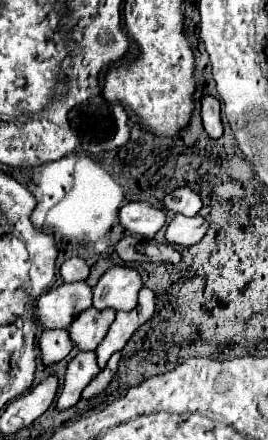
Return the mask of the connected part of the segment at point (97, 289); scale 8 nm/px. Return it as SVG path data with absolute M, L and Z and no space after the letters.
M109 267L93 287L93 307L113 307L117 311L131 311L137 305L137 293L143 287L141 275L133 267Z

